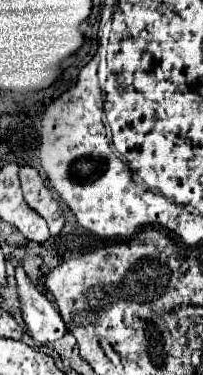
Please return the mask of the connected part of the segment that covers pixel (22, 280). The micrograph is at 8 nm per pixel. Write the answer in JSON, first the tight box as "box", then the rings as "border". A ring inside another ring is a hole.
{"box":[16,265,66,345],"border":[[[22,265],[16,267],[16,281],[18,281],[20,311],[28,335],[38,345],[48,345],[64,337],[66,325],[60,319],[60,313],[56,311],[54,303],[48,301],[48,297],[42,291],[38,291],[36,285],[26,277]]]}

